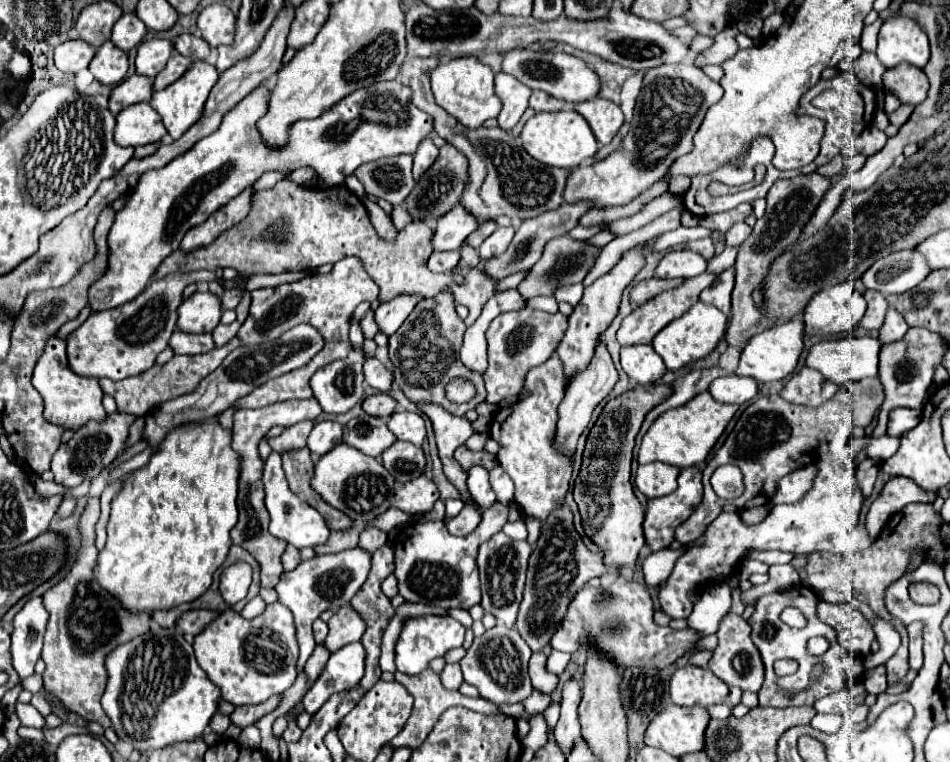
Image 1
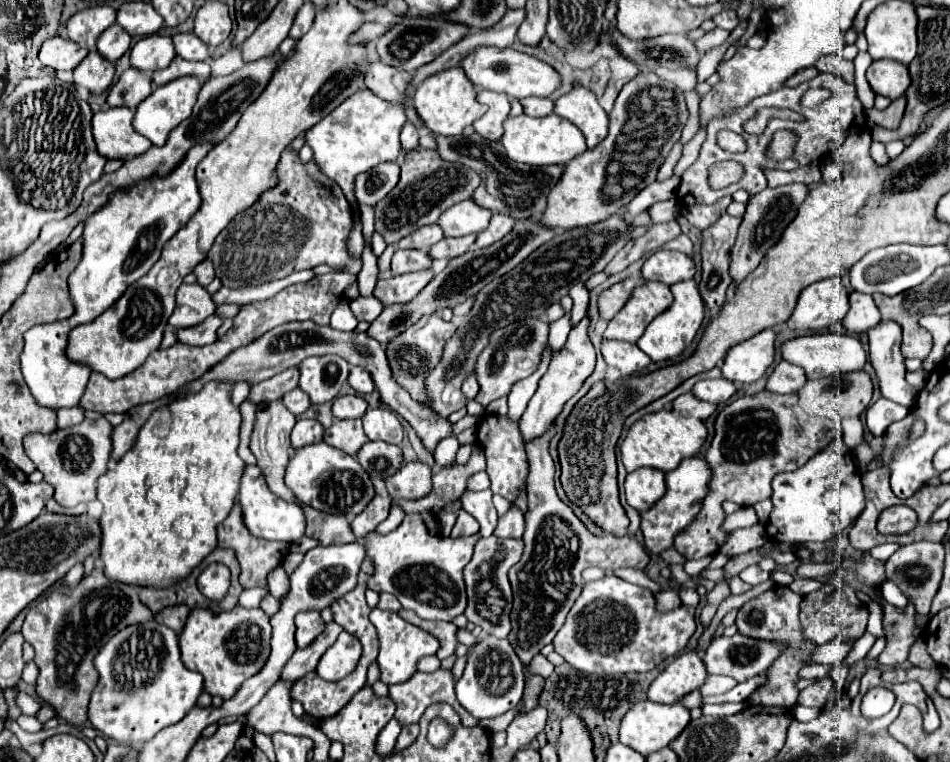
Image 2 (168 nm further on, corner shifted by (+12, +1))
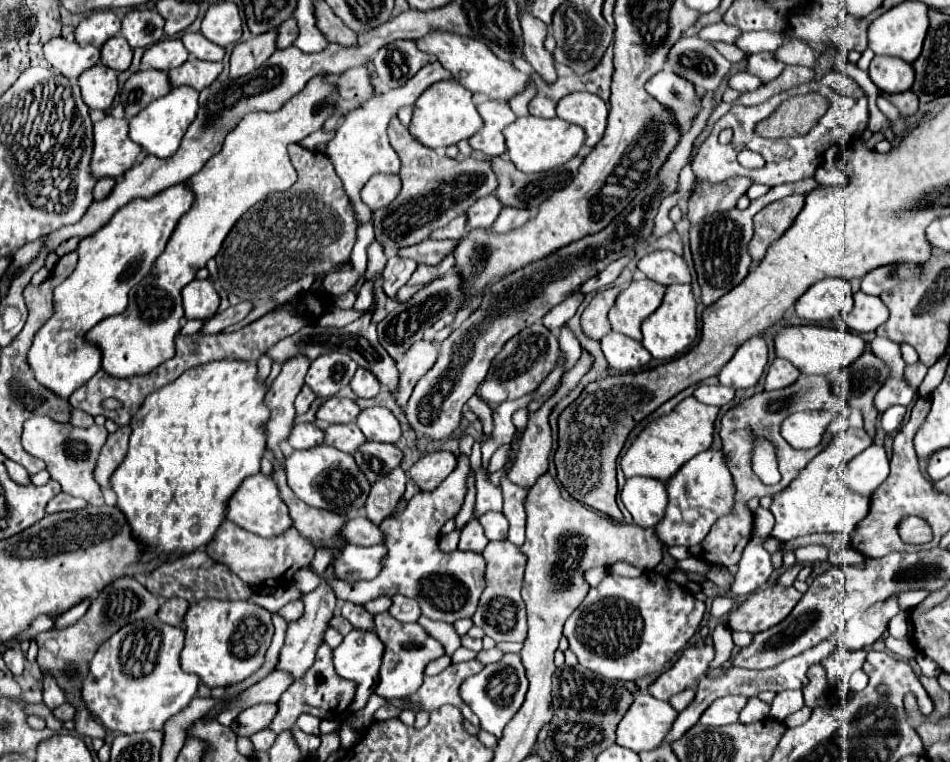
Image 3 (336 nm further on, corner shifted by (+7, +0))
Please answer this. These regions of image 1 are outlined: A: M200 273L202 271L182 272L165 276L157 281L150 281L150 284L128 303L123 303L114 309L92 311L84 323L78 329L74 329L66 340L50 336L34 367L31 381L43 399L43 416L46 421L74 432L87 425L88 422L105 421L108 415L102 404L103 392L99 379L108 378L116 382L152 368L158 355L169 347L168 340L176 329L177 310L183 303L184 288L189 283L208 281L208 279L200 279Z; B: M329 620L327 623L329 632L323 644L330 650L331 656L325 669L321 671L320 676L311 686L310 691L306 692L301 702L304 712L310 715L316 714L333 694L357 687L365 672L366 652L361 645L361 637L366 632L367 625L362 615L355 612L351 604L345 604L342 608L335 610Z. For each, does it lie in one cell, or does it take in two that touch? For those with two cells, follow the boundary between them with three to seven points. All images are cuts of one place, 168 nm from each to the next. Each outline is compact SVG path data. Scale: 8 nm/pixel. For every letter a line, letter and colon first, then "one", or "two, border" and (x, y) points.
A: two, border (65, 340), (65, 353), (69, 368), (77, 374), (90, 376), (98, 380)
B: two, border (360, 642), (350, 642), (331, 654)

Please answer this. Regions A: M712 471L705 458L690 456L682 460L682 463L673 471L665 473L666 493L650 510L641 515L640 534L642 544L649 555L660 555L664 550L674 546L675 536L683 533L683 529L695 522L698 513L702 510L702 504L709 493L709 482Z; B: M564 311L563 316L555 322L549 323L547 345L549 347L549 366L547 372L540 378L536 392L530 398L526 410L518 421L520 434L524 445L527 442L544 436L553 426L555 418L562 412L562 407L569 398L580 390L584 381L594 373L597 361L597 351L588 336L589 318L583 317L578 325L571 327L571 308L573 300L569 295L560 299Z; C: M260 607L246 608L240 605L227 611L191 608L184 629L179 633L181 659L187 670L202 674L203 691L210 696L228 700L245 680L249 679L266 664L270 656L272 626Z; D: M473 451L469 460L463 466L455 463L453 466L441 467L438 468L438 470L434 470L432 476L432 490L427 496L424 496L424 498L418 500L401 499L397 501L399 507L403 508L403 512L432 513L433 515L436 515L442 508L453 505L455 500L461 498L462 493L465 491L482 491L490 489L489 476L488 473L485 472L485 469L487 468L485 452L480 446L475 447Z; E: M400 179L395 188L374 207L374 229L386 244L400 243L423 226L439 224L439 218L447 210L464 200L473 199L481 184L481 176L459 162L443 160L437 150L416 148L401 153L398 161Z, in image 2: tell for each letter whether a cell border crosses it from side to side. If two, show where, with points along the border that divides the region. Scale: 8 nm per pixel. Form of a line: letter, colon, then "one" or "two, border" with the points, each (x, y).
A: one
B: two, border (571, 327), (565, 343), (559, 352), (550, 358)
C: one
D: two, border (484, 471), (475, 472), (466, 481), (465, 488), (467, 490)
E: one

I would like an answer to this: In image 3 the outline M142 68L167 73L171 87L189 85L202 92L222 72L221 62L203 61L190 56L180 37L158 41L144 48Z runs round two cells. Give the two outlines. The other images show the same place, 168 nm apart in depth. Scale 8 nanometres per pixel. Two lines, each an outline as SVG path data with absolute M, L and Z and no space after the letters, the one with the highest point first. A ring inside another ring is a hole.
M180 37L168 38L158 41L154 45L144 48L141 59L142 68L170 71L183 65L190 54L181 42Z
M189 56L183 65L166 71L171 87L189 85L200 92L218 79L221 72L221 62L203 61L193 56Z

